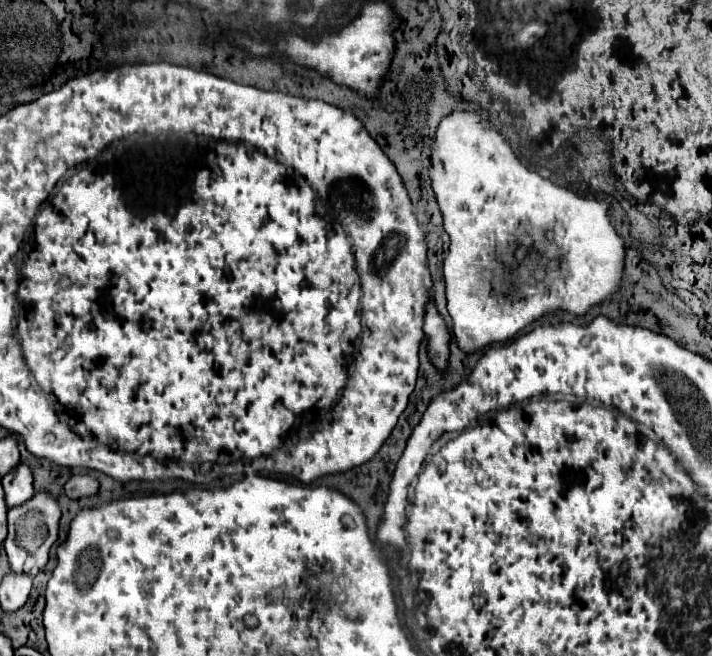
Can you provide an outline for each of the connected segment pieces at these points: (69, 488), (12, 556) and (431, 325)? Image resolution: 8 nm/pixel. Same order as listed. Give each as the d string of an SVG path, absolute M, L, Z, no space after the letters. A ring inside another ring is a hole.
M74 475L64 485L64 493L70 499L82 499L82 497L94 497L98 493L98 481L92 475Z
M38 493L30 501L26 501L20 507L14 507L8 511L8 539L4 543L10 571L18 575L30 575L36 577L38 571L48 563L48 551L52 543L58 539L58 521L60 521L60 507L54 497L48 493ZM38 529L36 535L30 533Z
M430 301L428 309L426 309L426 321L424 321L424 333L428 337L428 353L432 363L444 371L448 365L448 341L450 341L450 333L442 321L442 317L438 315L434 303Z

